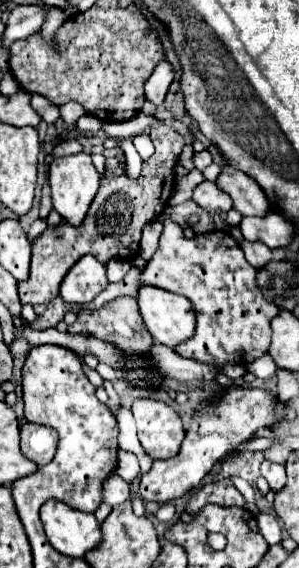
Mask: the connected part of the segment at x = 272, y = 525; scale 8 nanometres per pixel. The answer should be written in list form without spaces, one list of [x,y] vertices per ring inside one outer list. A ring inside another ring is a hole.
[[[259,513],[257,515],[257,525],[259,525],[259,533],[265,537],[265,541],[269,545],[281,543],[281,527],[279,521],[267,513]]]

